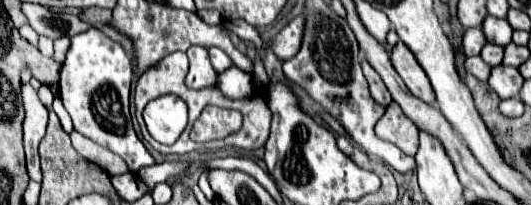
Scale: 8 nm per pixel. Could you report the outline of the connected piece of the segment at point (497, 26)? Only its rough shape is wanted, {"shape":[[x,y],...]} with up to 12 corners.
{"shape":[[487,16],[483,34],[487,42],[505,46],[513,28],[503,18]]}

